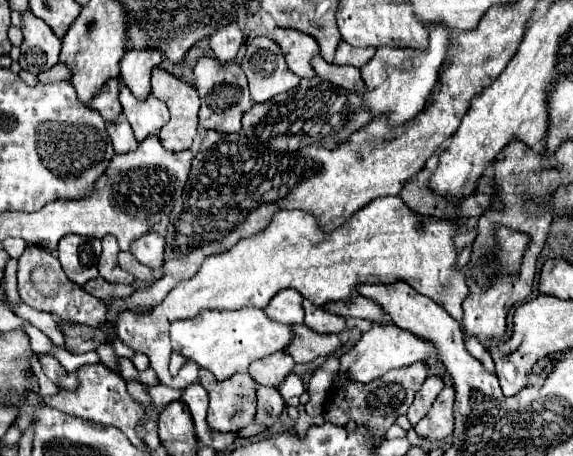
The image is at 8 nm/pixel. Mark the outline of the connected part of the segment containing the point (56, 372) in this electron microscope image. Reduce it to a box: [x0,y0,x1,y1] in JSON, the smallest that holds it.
[42,356,66,382]

